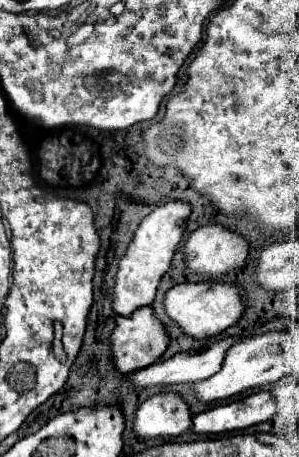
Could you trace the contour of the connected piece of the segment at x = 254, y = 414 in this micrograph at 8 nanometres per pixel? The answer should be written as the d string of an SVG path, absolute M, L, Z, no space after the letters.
M259 391L245 399L215 405L193 417L193 431L201 435L219 435L229 431L247 429L261 421L271 419L277 413L275 395L271 391Z

